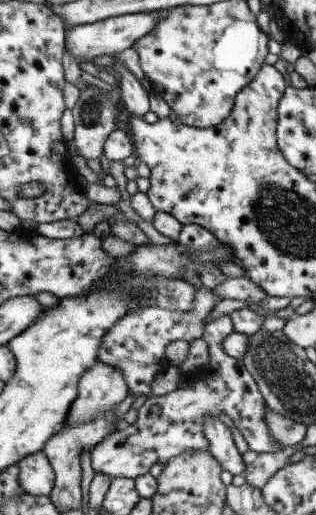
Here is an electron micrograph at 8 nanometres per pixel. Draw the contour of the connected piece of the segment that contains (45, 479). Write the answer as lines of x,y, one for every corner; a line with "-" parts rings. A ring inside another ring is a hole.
35,452
19,462
21,486
28,494
50,496
56,483
56,472
48,456

